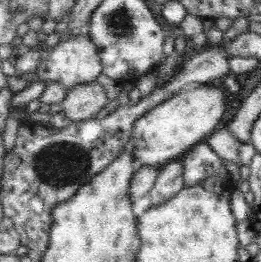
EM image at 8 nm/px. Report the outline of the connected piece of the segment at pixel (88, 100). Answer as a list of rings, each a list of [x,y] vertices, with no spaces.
[[[98,82],[79,84],[71,88],[62,101],[63,112],[73,122],[95,118],[105,105],[107,95]]]

